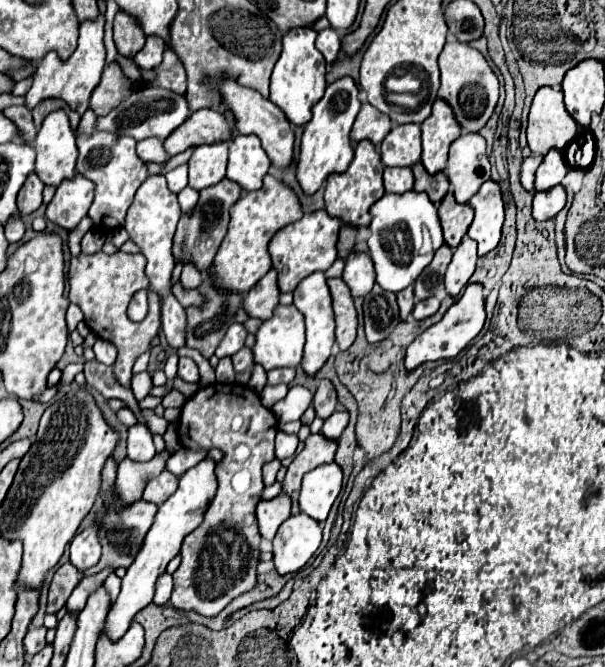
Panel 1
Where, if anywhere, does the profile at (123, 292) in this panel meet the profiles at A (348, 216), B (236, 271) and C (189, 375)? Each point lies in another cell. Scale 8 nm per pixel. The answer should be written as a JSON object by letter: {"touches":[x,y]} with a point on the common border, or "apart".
{"A":"apart","B":"apart","C":"apart"}

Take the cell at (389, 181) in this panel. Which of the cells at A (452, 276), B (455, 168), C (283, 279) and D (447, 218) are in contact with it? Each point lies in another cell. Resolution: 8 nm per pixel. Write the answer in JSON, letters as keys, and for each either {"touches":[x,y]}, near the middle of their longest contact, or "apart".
{"A":"apart","B":"apart","C":"apart","D":"apart"}

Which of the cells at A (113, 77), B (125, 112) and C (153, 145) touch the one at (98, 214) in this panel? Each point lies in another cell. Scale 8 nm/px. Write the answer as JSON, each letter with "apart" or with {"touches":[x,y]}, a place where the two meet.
{"A":{"touches":[92,112]},"B":{"touches":[113,132]},"C":{"touches":[138,156]}}

